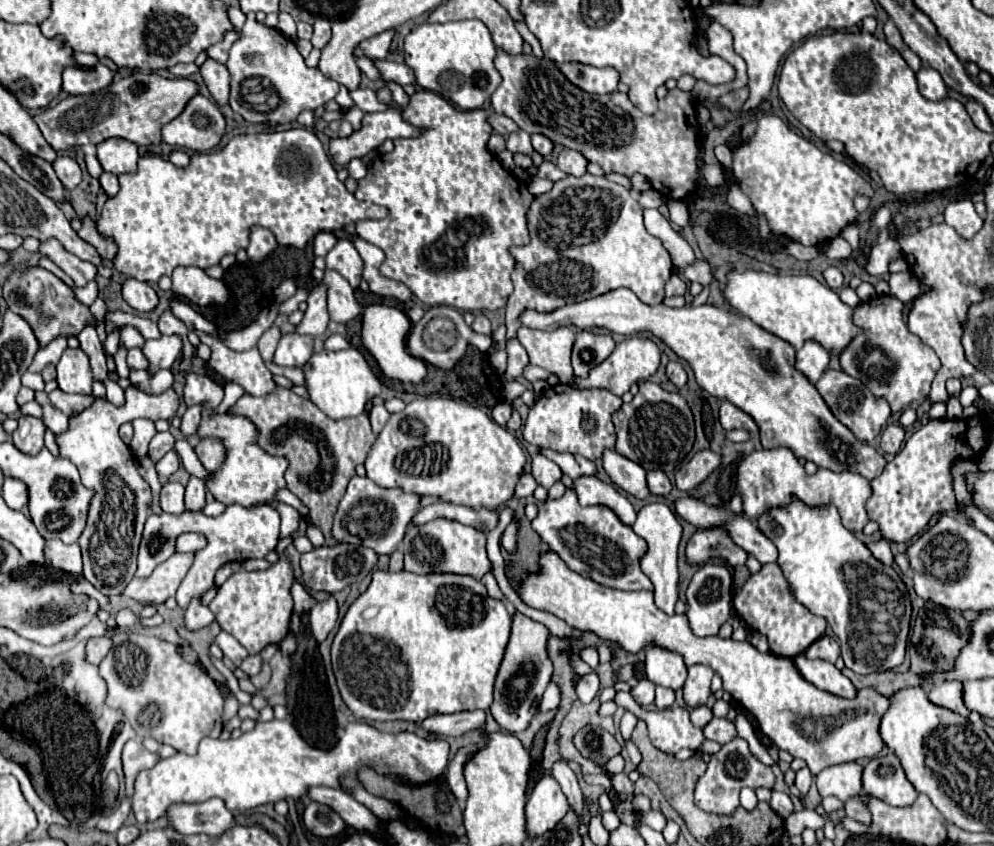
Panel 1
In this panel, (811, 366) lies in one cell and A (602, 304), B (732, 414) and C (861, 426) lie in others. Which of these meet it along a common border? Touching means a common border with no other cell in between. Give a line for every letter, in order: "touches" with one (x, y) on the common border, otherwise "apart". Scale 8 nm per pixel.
A: touches (801, 370)
B: apart
C: touches (822, 373)

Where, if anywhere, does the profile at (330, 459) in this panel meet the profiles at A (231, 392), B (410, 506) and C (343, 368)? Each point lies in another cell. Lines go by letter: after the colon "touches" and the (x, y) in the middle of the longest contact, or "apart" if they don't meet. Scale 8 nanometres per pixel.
A: touches (235, 402)
B: touches (337, 508)
C: touches (334, 418)

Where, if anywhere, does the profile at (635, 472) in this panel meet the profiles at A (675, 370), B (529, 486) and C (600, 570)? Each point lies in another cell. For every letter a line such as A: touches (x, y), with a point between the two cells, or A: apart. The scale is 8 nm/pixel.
A: apart
B: apart
C: apart

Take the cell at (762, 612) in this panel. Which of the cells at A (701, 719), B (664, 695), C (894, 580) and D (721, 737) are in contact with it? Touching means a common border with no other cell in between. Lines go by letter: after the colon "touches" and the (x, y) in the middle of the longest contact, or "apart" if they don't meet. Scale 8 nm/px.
A: apart
B: apart
C: touches (795, 598)
D: apart

